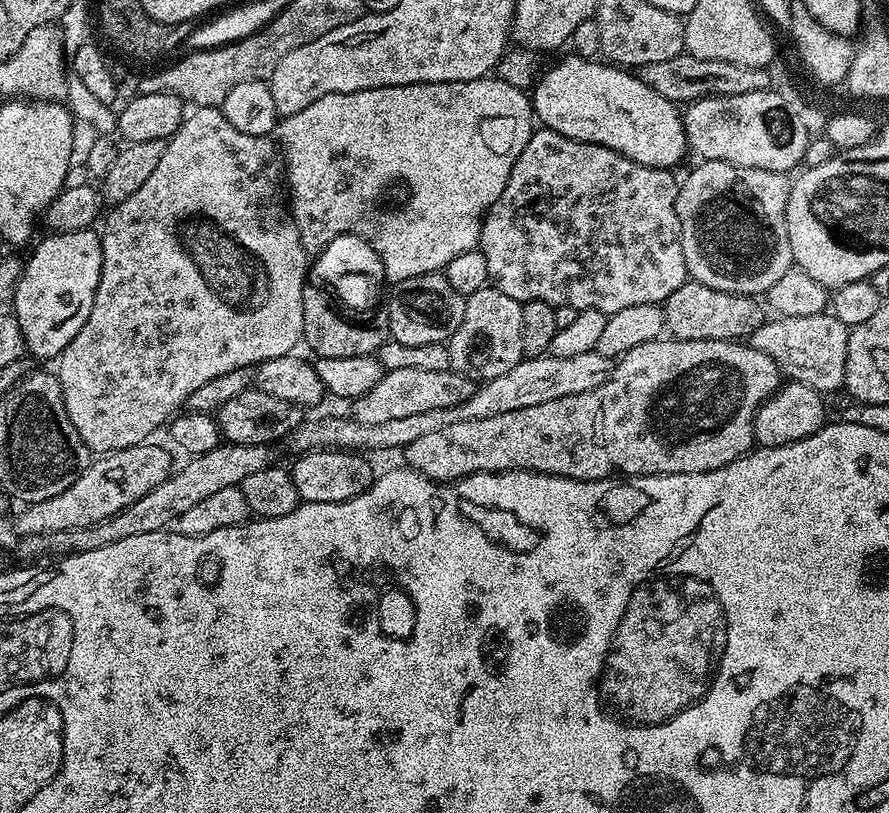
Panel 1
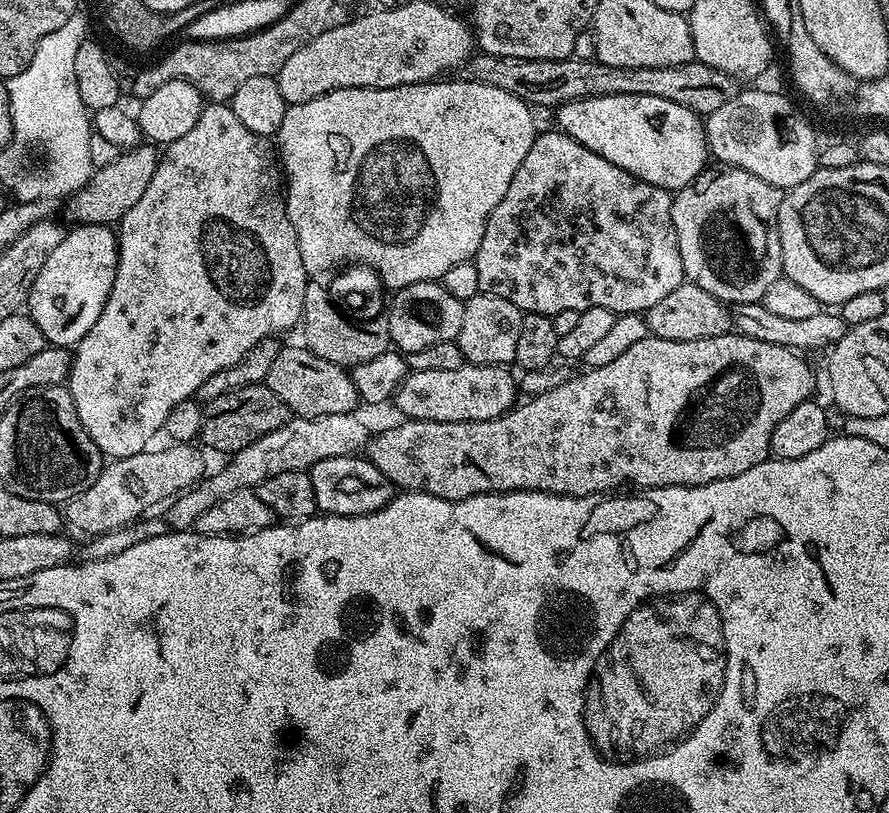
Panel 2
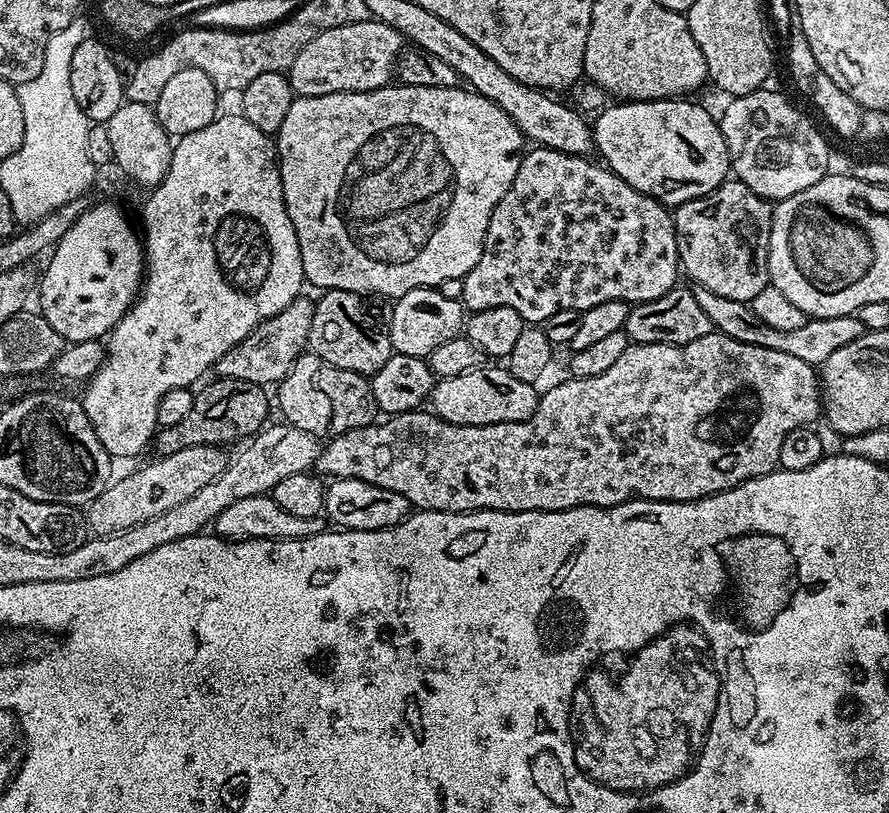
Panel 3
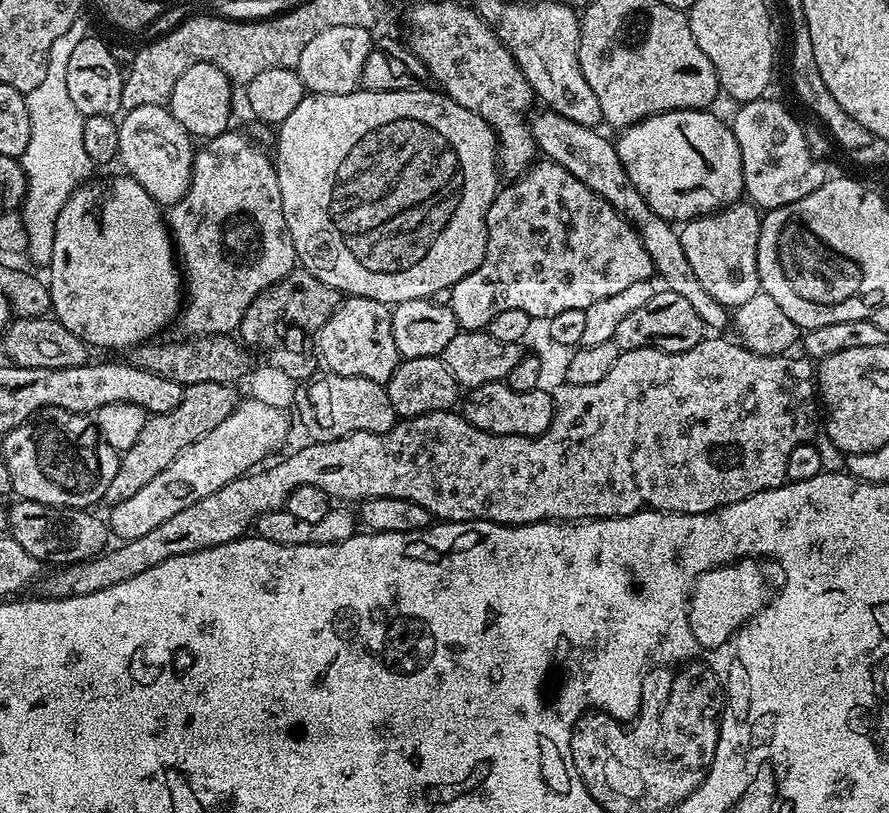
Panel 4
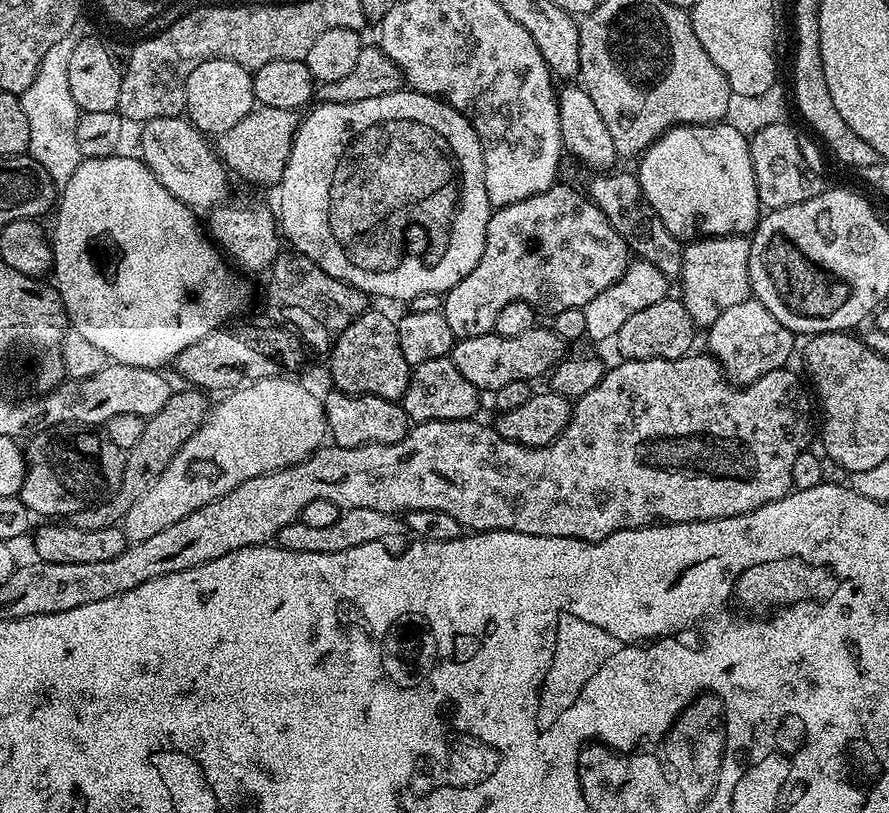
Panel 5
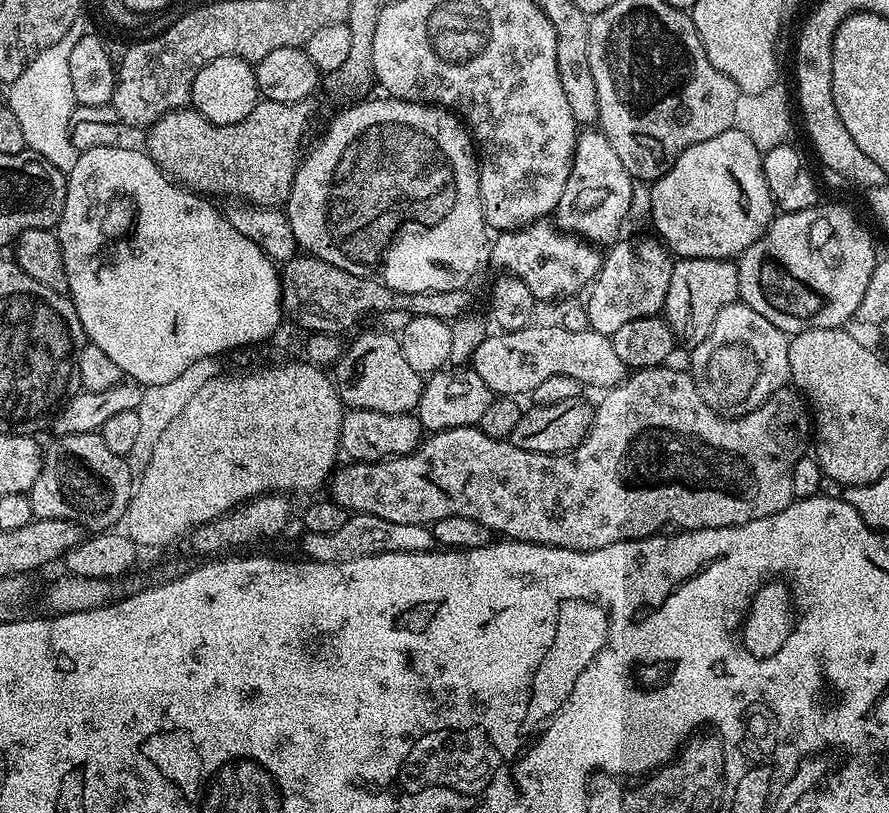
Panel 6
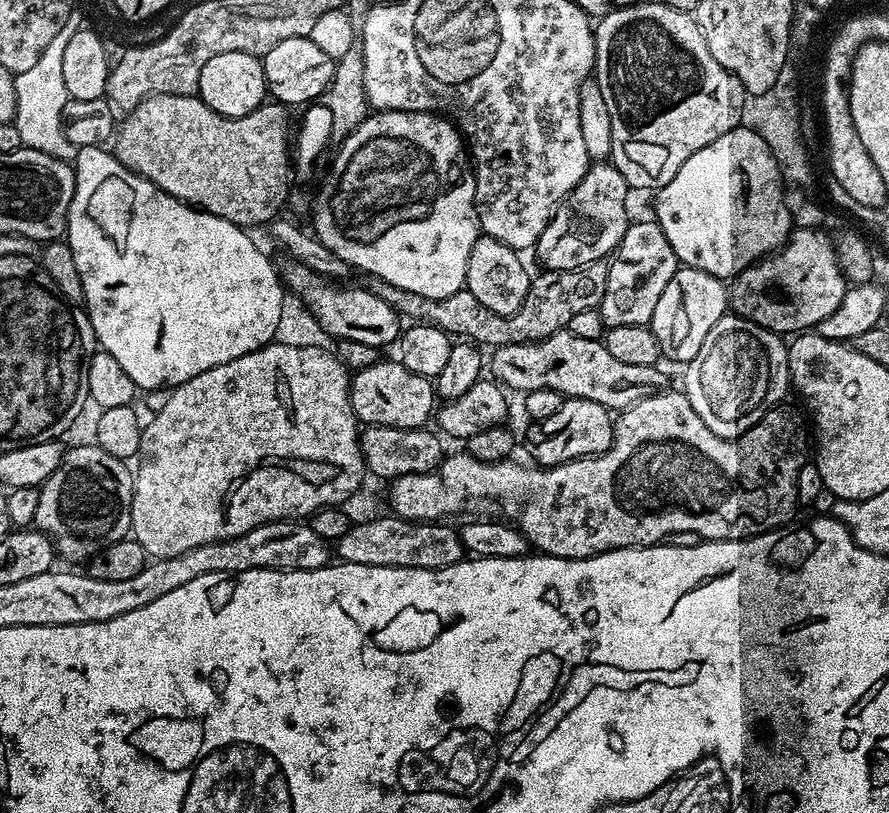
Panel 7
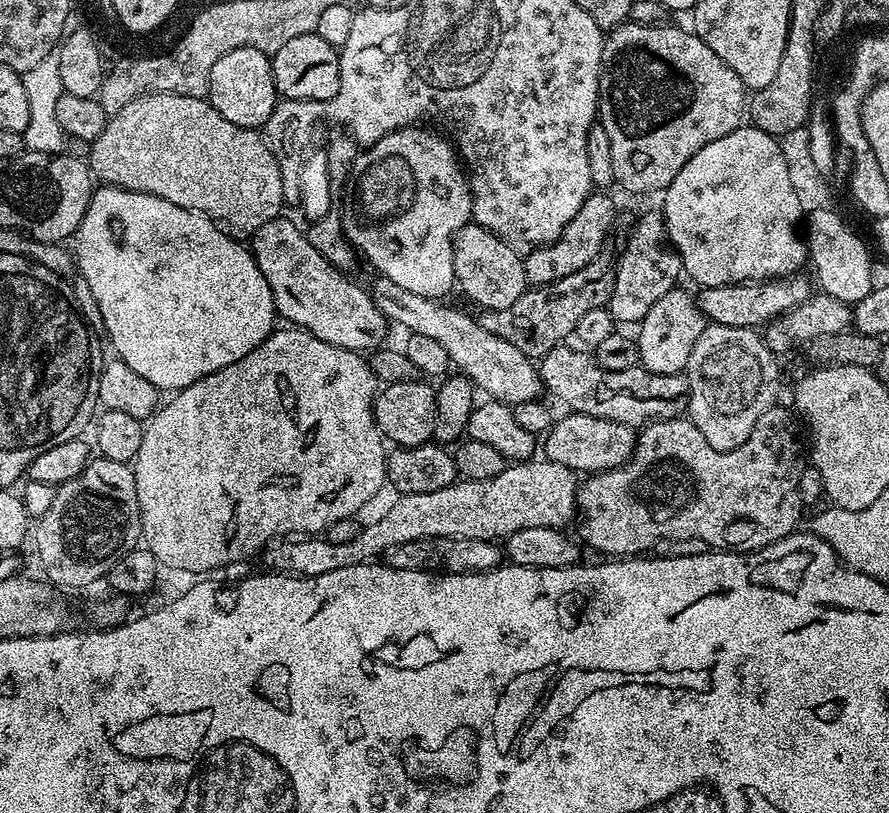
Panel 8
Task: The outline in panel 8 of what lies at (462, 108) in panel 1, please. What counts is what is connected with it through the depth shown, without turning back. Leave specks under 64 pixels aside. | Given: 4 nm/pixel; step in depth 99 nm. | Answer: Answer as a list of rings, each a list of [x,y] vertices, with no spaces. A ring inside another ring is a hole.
[[[424,126],[399,128],[397,132],[386,134],[381,140],[371,144],[367,151],[359,157],[358,171],[354,176],[354,190],[356,186],[356,216],[345,215],[343,217],[343,228],[345,237],[349,243],[353,245],[363,259],[365,256],[377,268],[375,271],[379,275],[390,278],[390,282],[404,287],[405,290],[411,290],[414,294],[422,294],[431,300],[438,300],[447,297],[447,292],[450,290],[453,291],[456,283],[452,238],[456,235],[456,231],[460,227],[472,220],[472,191],[468,188],[468,178],[456,149],[452,147],[451,143],[443,135],[437,134],[435,131],[432,131],[433,133],[428,131],[432,130]]]

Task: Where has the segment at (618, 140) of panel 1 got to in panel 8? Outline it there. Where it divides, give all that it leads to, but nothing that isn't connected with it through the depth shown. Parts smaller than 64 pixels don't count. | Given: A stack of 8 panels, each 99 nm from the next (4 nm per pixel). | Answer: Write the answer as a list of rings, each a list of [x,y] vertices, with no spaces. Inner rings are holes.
[[[741,126],[730,134],[718,138],[718,142],[710,142],[710,146],[702,146],[702,150],[698,150],[698,154],[694,154],[690,158],[690,162],[686,162],[686,166],[682,166],[682,170],[678,170],[674,182],[670,182],[667,188],[663,189],[663,196],[664,205],[662,205],[662,211],[667,239],[670,241],[676,255],[680,258],[687,279],[689,276],[690,279],[697,280],[697,285],[717,288],[723,284],[747,284],[762,280],[775,280],[778,276],[790,276],[799,273],[803,269],[800,268],[803,264],[805,267],[808,260],[808,245],[801,229],[799,232],[796,227],[799,224],[801,227],[802,217],[806,211],[799,204],[799,196],[794,190],[793,183],[790,182],[786,160],[783,158],[781,141],[769,132],[763,132],[763,130],[755,126]]]

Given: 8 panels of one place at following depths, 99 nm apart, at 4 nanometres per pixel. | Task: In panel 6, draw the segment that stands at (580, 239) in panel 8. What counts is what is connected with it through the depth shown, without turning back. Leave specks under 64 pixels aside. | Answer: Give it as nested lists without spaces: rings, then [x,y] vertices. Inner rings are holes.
[[[599,130],[581,131],[576,137],[570,178],[566,178],[566,190],[562,190],[562,198],[554,213],[556,227],[597,246],[611,245],[621,235],[620,227],[632,208],[632,184],[634,177],[626,170],[626,166],[622,166],[622,158],[618,158],[618,153],[614,146],[610,146],[604,133]]]

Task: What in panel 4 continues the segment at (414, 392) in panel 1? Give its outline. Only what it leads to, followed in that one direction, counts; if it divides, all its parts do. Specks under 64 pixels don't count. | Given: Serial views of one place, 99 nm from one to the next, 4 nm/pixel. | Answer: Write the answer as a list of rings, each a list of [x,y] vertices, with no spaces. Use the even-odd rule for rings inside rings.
[[[495,380],[471,389],[463,397],[462,415],[478,430],[486,430],[495,436],[541,436],[554,418],[552,392],[543,387],[519,392],[506,382]]]

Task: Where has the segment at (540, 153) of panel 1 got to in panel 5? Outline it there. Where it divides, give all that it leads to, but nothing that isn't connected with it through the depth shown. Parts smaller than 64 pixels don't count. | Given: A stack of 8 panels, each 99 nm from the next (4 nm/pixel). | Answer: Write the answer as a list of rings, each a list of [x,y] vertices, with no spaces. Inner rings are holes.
[[[557,182],[542,190],[542,194],[534,194],[522,202],[493,211],[486,226],[486,242],[482,258],[478,258],[478,266],[474,266],[474,270],[470,270],[470,274],[466,274],[458,286],[442,296],[442,311],[452,337],[465,340],[493,331],[498,322],[498,313],[510,306],[510,302],[519,300],[533,306],[544,304],[548,314],[571,308],[584,309],[591,300],[598,298],[598,294],[622,278],[630,263],[626,242],[618,230],[610,226],[606,214],[602,214],[602,210],[598,210],[598,206],[583,191],[580,192],[575,192],[568,184]]]

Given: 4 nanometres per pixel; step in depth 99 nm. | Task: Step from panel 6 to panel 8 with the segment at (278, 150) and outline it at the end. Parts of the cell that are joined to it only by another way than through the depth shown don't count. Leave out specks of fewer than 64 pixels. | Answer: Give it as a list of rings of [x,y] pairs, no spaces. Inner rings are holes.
[[[151,92],[145,96],[134,98],[126,106],[122,106],[122,110],[109,115],[106,130],[102,130],[102,134],[98,134],[98,138],[91,141],[89,148],[92,149],[89,150],[88,156],[86,155],[86,163],[91,168],[93,177],[101,185],[125,188],[131,192],[154,194],[158,198],[166,198],[170,202],[174,202],[174,206],[182,206],[186,210],[197,212],[206,218],[210,218],[216,224],[219,224],[229,236],[237,238],[252,237],[259,228],[266,226],[266,222],[277,219],[281,215],[280,207],[285,207],[286,204],[282,194],[282,172],[276,161],[276,155],[270,150],[268,141],[264,139],[257,129],[234,126],[234,122],[230,122],[227,118],[222,118],[222,114],[218,114],[218,110],[214,110],[214,106],[208,103],[207,99],[199,96]]]

